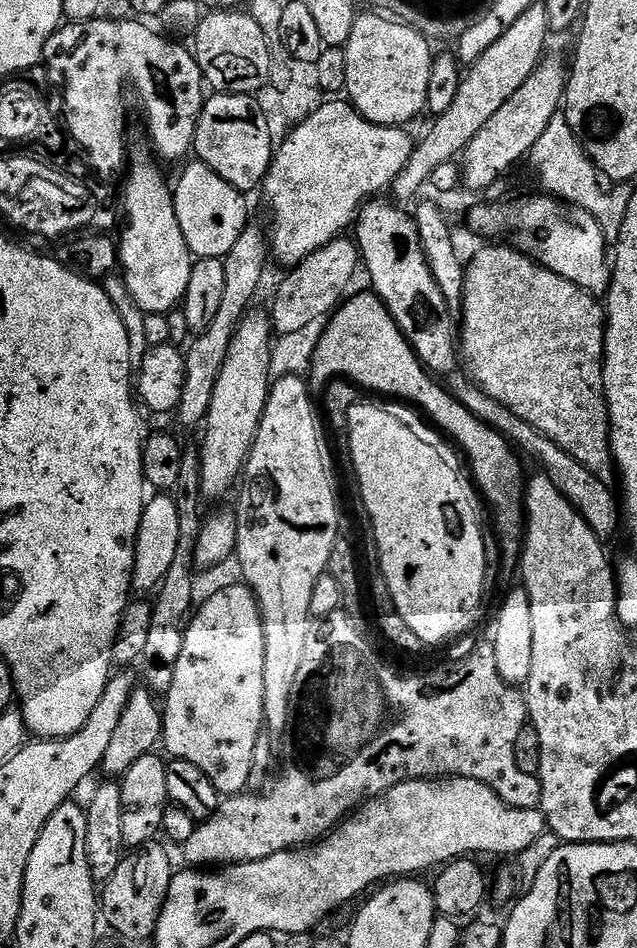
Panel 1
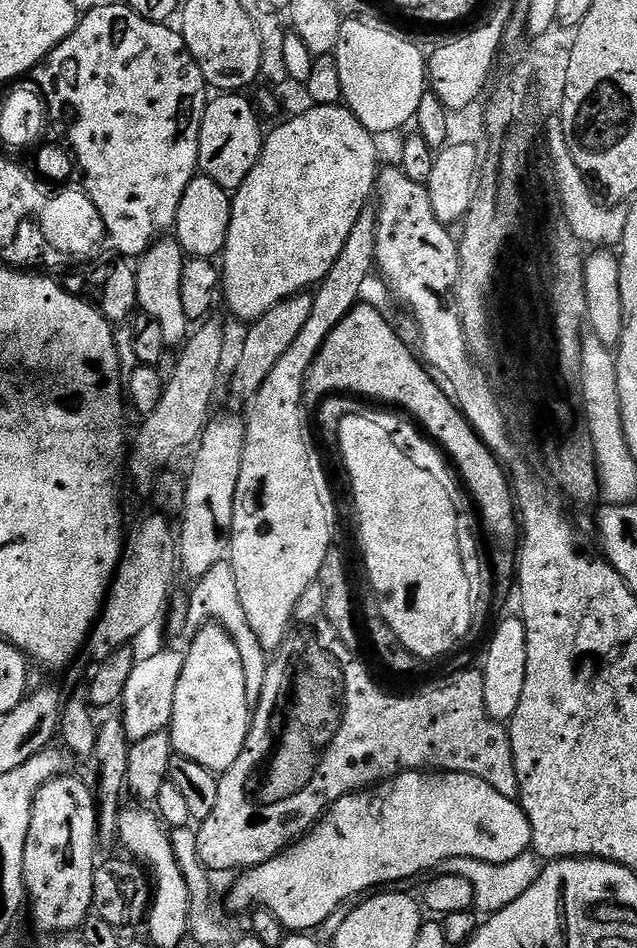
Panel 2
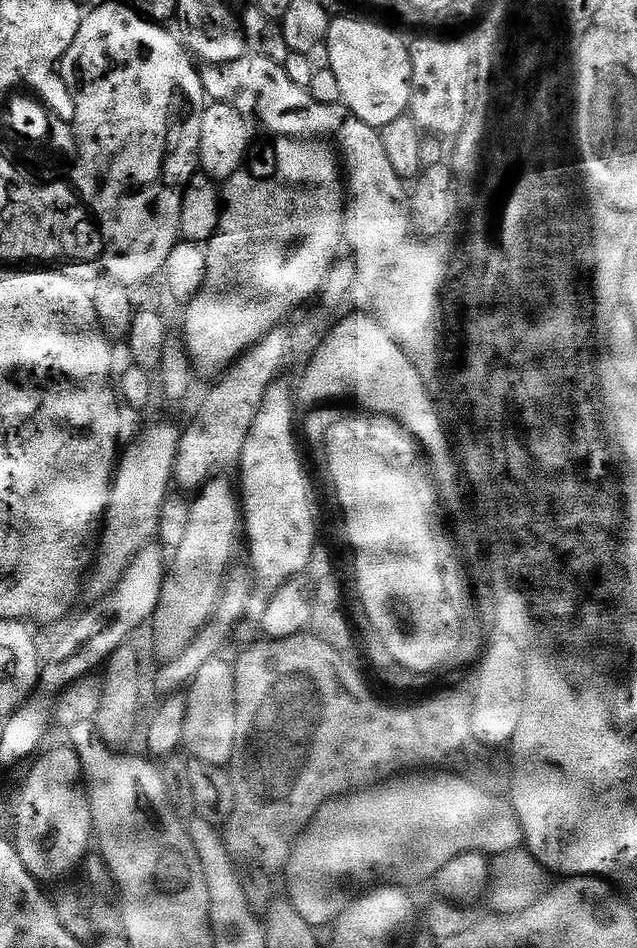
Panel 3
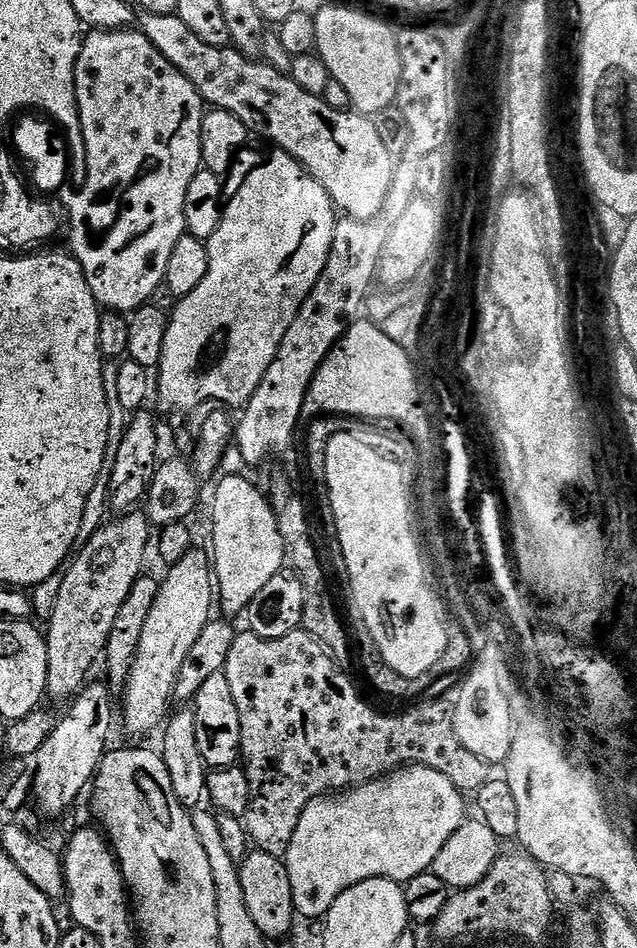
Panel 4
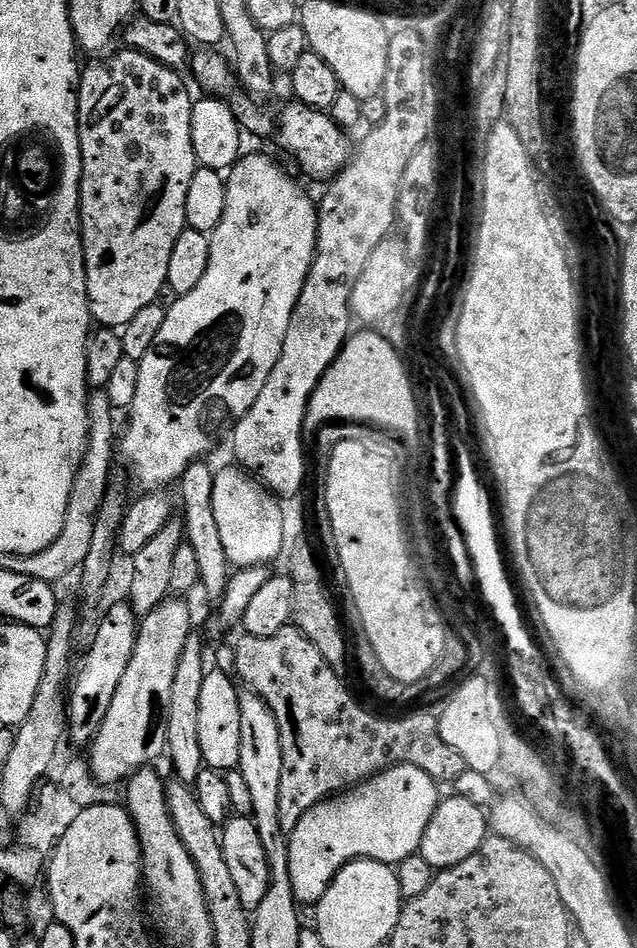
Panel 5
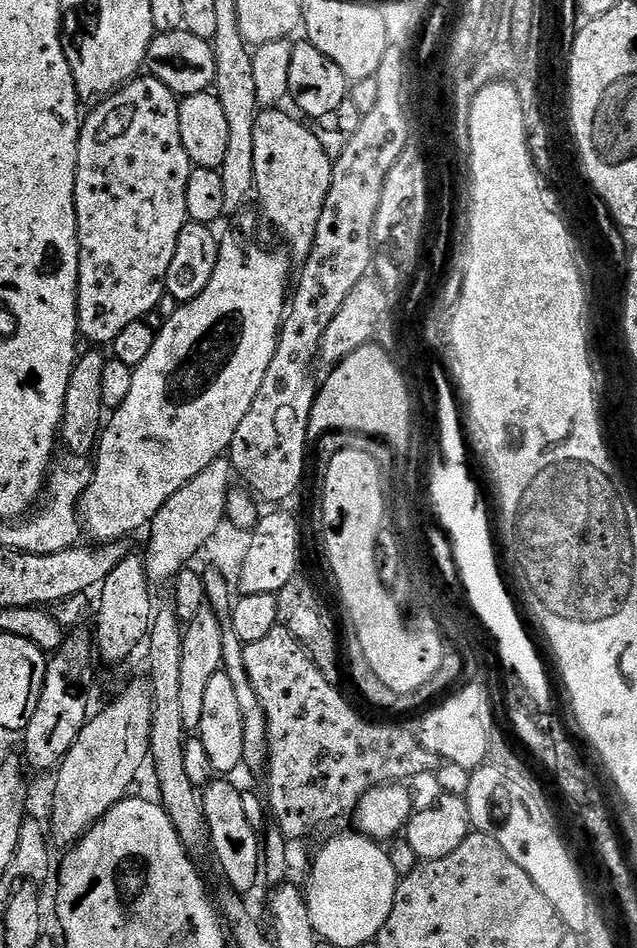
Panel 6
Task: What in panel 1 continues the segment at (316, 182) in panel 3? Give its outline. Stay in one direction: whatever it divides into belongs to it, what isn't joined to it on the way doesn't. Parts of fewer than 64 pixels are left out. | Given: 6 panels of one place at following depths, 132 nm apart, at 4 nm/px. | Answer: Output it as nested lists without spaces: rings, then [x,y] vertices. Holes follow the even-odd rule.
[[[332,98],[324,102],[319,110],[310,114],[308,118],[291,129],[291,133],[283,139],[282,143],[275,149],[272,165],[268,167],[268,174],[264,177],[262,185],[262,193],[264,192],[264,200],[268,203],[268,208],[272,211],[272,232],[270,228],[270,252],[273,257],[276,256],[282,263],[287,266],[295,266],[304,261],[310,254],[314,254],[314,250],[322,250],[322,246],[326,246],[331,240],[343,237],[344,232],[353,227],[354,221],[358,215],[358,210],[363,208],[365,203],[373,198],[381,195],[380,191],[391,189],[392,183],[398,178],[398,174],[402,174],[402,170],[406,166],[406,162],[410,162],[410,156],[414,147],[414,140],[407,136],[405,129],[400,126],[389,126],[387,124],[372,124],[365,120],[351,103],[345,102],[340,98]]]

